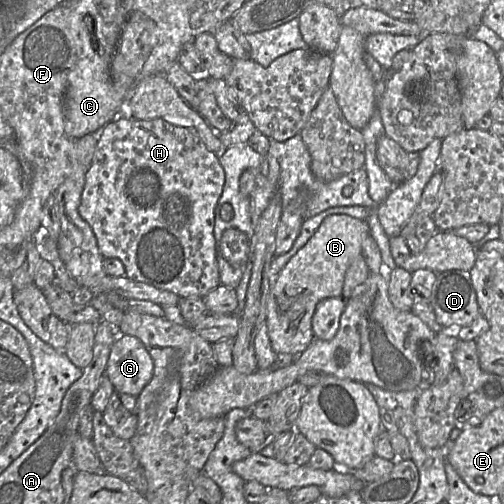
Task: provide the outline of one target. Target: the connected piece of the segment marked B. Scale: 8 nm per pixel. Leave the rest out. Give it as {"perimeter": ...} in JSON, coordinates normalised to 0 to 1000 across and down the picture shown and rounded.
{"perimeter":[[[679,425],[655,427],[641,437],[615,476],[550,544],[528,595],[528,647],[546,702],[591,706],[623,677],[617,635],[629,603],[647,591],[677,587],[687,538],[704,512],[718,504],[718,482],[732,464],[726,437]]]}

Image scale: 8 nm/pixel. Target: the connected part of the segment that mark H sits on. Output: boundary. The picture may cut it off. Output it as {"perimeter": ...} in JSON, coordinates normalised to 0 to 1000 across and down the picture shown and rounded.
{"perimeter":[[[234,230],[202,256],[194,272],[183,321],[171,339],[169,367],[155,419],[165,437],[181,450],[200,506],[208,512],[236,514],[246,526],[252,552],[341,579],[357,591],[403,591],[437,565],[423,452],[427,413],[442,377],[444,357],[446,347],[435,325],[433,308],[409,296],[383,256],[349,252],[323,236],[270,240]]]}

